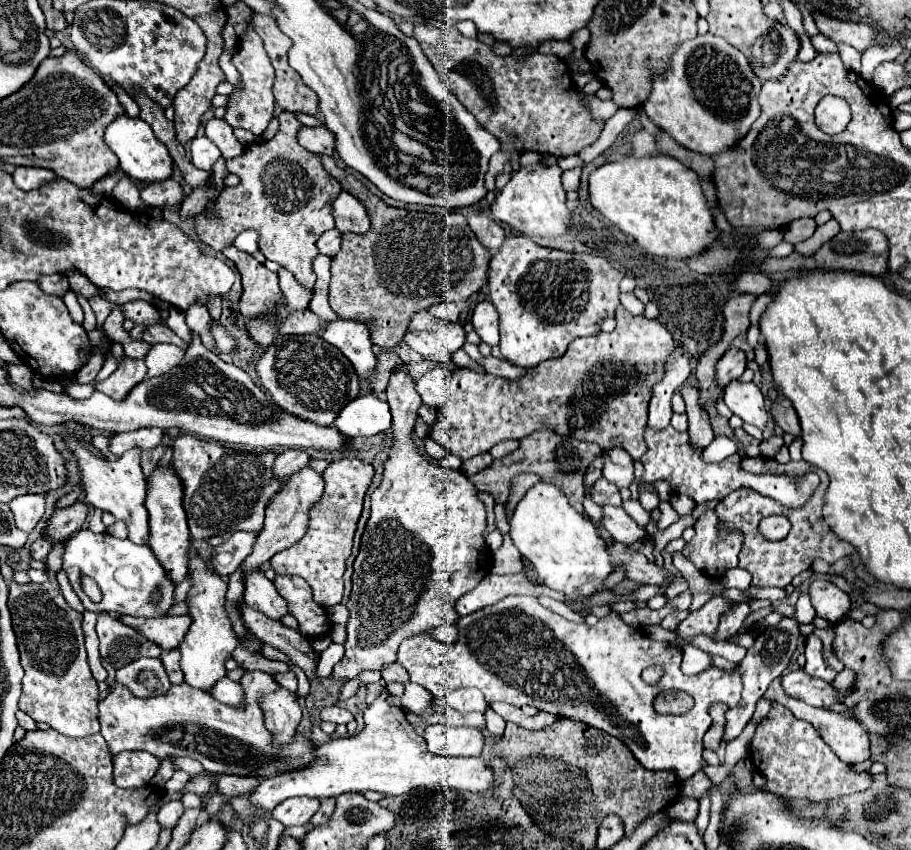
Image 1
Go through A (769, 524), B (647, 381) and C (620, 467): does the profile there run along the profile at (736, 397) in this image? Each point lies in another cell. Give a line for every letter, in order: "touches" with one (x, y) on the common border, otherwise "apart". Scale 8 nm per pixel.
A: apart
B: apart
C: apart

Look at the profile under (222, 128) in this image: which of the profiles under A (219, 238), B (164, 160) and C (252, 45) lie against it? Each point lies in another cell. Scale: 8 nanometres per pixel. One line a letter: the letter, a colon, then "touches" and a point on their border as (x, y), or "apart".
A: touches (238, 155)
B: apart
C: touches (227, 123)

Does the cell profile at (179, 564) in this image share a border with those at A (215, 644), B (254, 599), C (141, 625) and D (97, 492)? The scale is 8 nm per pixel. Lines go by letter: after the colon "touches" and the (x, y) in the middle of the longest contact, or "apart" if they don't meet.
A: touches (187, 560)
B: apart
C: apart
D: touches (146, 510)

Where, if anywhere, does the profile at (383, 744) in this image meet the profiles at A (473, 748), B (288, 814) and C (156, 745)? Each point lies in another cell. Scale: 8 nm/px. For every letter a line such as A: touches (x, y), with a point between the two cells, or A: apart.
A: touches (446, 755)
B: touches (295, 796)
C: touches (294, 770)

